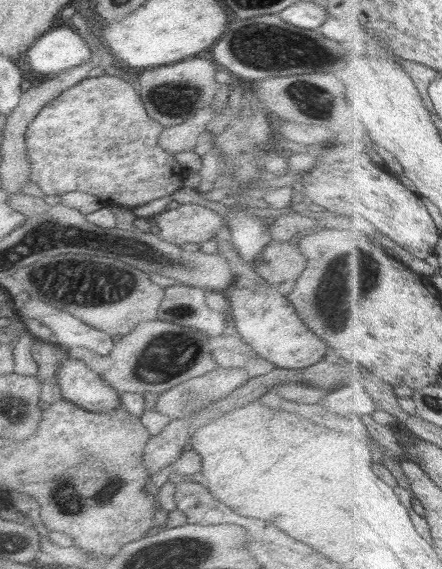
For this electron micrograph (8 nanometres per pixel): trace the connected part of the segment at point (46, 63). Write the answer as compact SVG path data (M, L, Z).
M55 28L49 29L47 32L37 37L24 52L25 64L31 66L31 72L41 72L41 74L49 74L49 72L65 72L71 66L77 66L84 63L89 58L89 47L84 44L84 40L77 32L73 32L71 28Z

